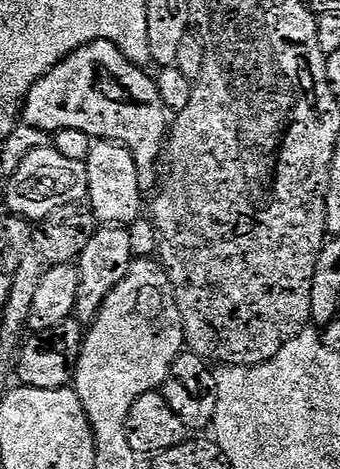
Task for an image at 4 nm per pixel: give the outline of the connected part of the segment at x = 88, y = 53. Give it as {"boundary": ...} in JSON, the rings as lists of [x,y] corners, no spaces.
{"boundary":[[[93,41],[87,45],[81,45],[80,48],[72,50],[62,61],[53,65],[33,86],[31,86],[24,94],[24,100],[20,105],[20,121],[27,125],[30,129],[39,129],[42,133],[47,135],[53,135],[58,132],[59,129],[75,129],[76,131],[84,131],[91,139],[101,139],[104,141],[115,141],[117,145],[123,145],[125,149],[130,150],[133,154],[135,162],[139,166],[146,165],[150,160],[155,160],[156,154],[160,149],[160,138],[164,133],[164,125],[162,129],[162,113],[164,114],[164,106],[158,97],[158,91],[155,86],[155,78],[146,74],[145,68],[131,64],[122,52],[112,43],[107,41]]]}

